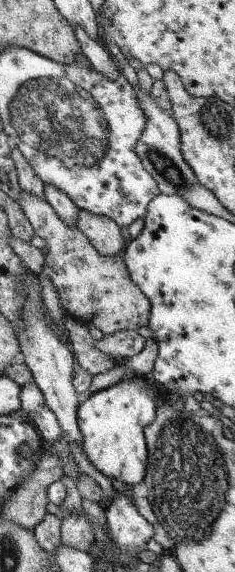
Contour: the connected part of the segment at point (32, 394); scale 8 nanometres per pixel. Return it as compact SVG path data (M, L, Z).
M33 382L24 383L19 387L19 411L32 423L36 433L50 444L62 438L56 417L46 407L43 396Z

